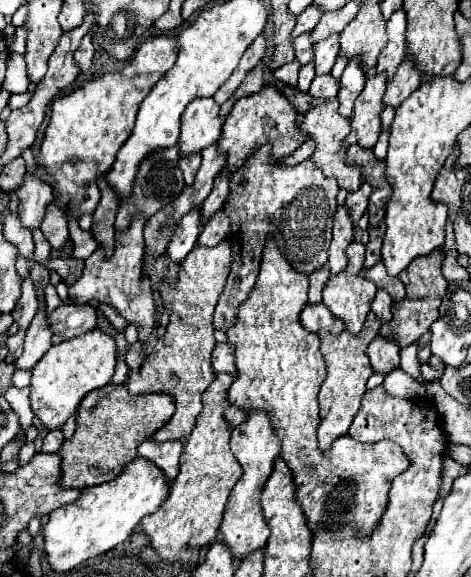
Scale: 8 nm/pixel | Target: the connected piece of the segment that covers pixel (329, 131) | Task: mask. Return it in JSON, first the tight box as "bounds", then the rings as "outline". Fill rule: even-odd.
{"bounds":[300,100,362,190],"outline":[[[326,100],[322,104],[316,104],[312,106],[302,122],[300,122],[300,130],[304,130],[310,138],[316,140],[316,152],[312,154],[312,160],[316,162],[316,166],[326,174],[326,176],[332,176],[338,180],[338,186],[340,188],[346,188],[346,190],[358,190],[360,182],[362,182],[362,170],[358,170],[358,166],[354,164],[348,164],[346,162],[346,148],[342,146],[344,138],[350,134],[350,118],[344,118],[338,114],[338,100]]]}

